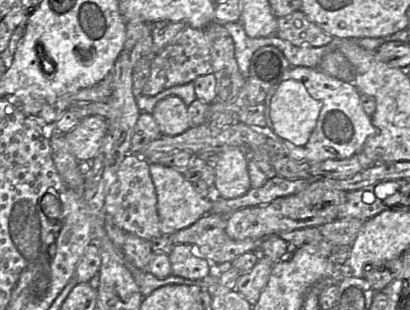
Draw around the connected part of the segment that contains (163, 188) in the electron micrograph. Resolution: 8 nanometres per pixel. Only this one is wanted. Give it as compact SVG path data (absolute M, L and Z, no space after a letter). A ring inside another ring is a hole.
M149 163L149 171L157 194L157 209L160 217L160 231L169 236L174 232L186 228L212 210L211 197L201 197L193 184L185 179L182 173L174 168L157 163Z

